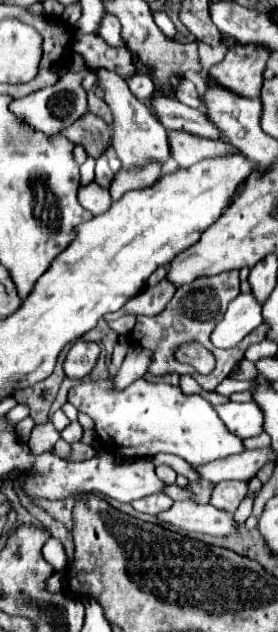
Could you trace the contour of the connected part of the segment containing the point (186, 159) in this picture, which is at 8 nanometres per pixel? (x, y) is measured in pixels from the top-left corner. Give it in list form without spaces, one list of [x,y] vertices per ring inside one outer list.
[[[171,131],[169,145],[171,145],[171,155],[179,167],[191,167],[193,163],[201,159],[237,153],[237,149],[231,147],[229,143],[223,143],[219,139],[217,141],[203,139],[191,133],[183,133],[183,131]]]

